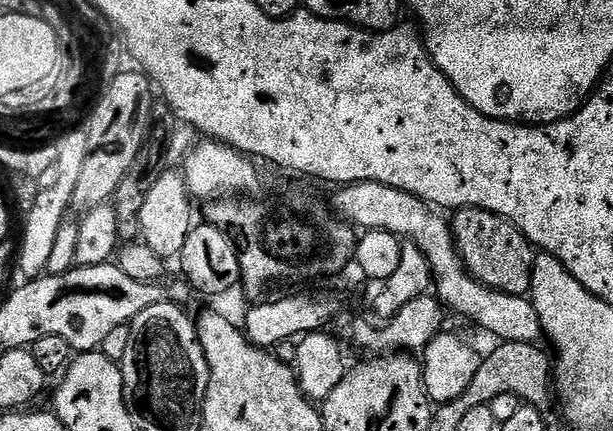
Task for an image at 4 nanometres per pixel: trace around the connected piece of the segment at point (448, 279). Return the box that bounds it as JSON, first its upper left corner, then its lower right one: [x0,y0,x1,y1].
[330,182,542,343]

